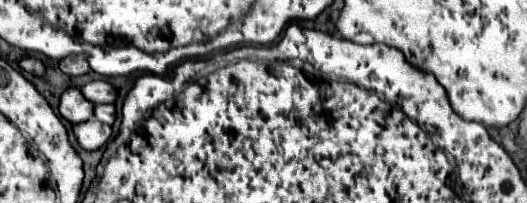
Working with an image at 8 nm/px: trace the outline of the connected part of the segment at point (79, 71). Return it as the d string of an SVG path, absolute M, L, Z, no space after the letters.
M72 55L72 57L66 57L60 61L60 69L66 73L66 75L84 75L90 71L88 67L88 61L80 55Z

